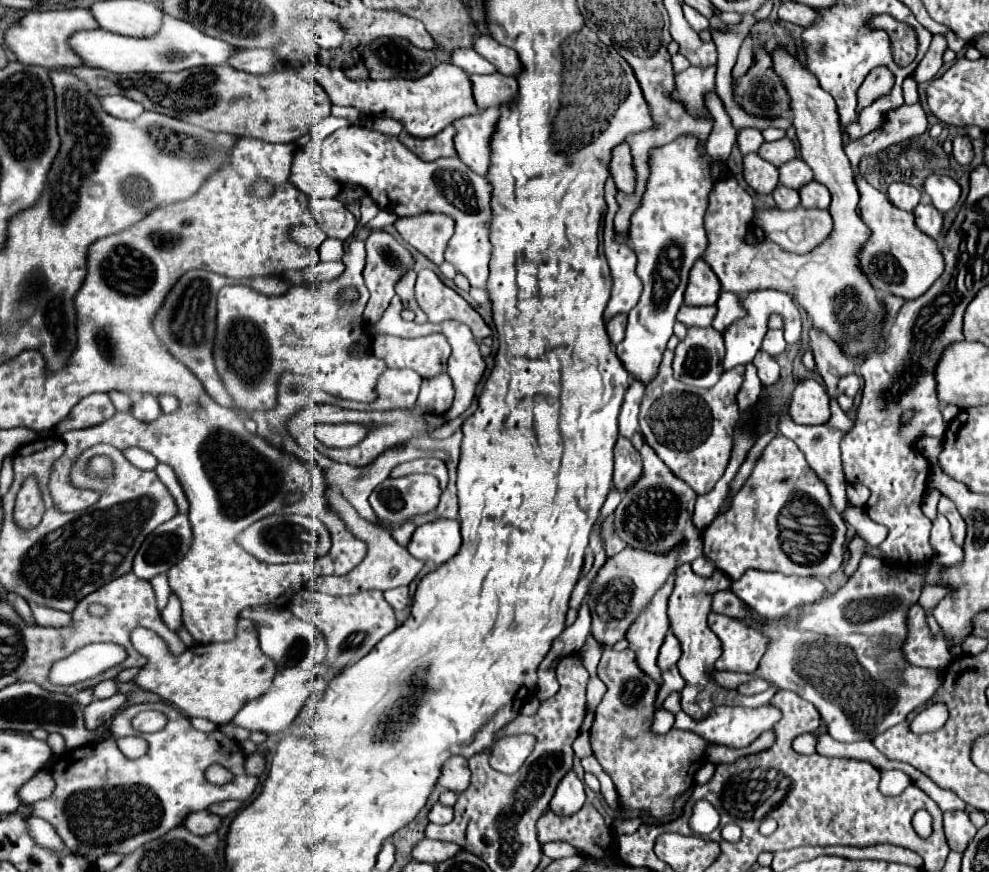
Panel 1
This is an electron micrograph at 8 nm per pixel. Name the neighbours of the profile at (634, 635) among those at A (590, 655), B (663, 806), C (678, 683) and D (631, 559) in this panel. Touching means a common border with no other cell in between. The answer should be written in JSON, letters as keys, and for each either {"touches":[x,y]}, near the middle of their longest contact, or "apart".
{"A":"apart","B":{"touches":[641,669]},"C":{"touches":[662,679]},"D":{"touches":[648,604]}}

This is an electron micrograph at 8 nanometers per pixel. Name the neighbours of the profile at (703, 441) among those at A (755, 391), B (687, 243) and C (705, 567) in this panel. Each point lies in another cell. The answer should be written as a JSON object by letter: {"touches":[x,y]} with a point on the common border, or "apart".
{"A":{"touches":[739,387]},"B":{"touches":[658,368]},"C":"apart"}

